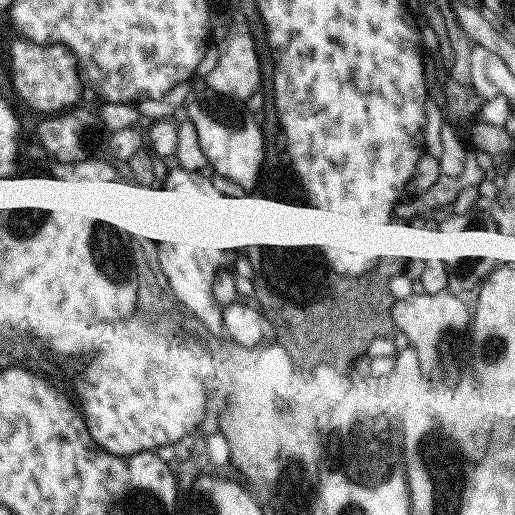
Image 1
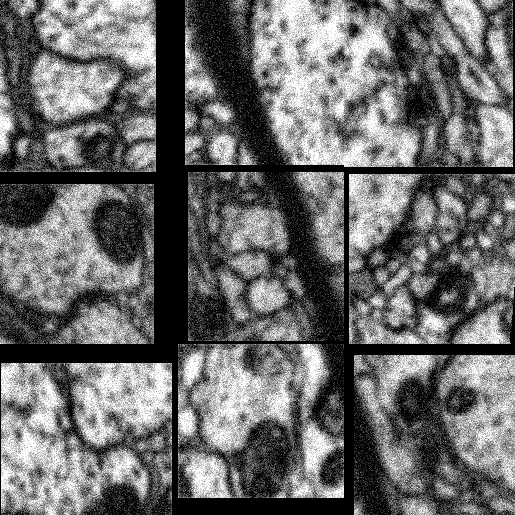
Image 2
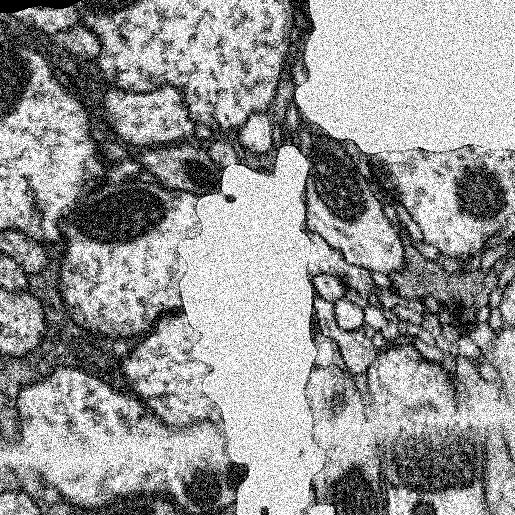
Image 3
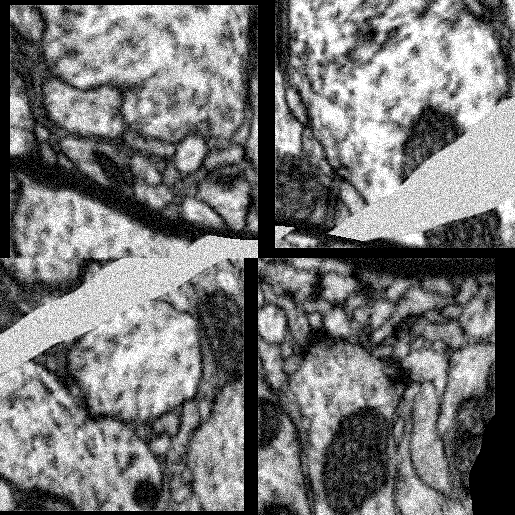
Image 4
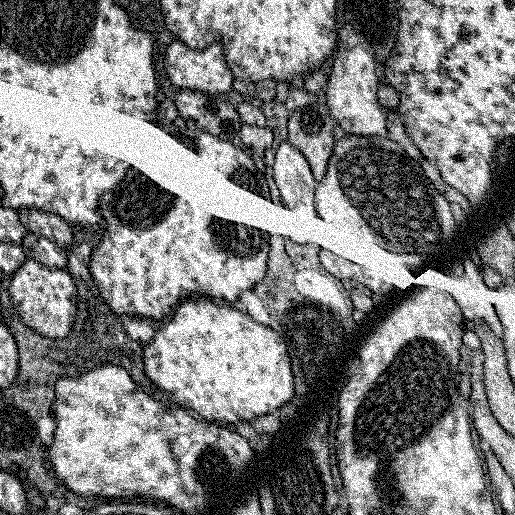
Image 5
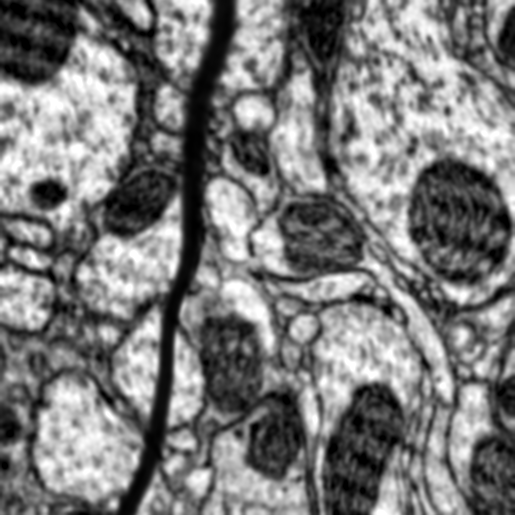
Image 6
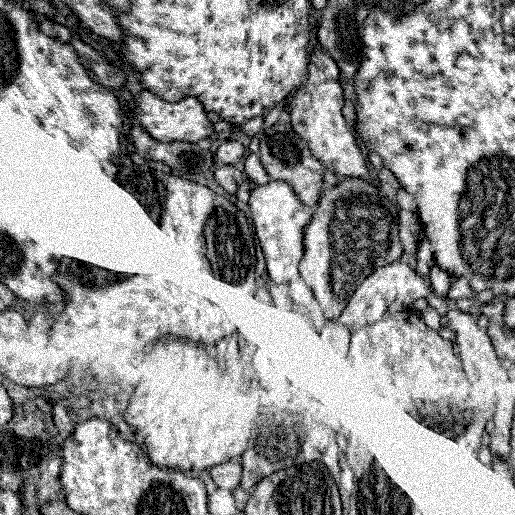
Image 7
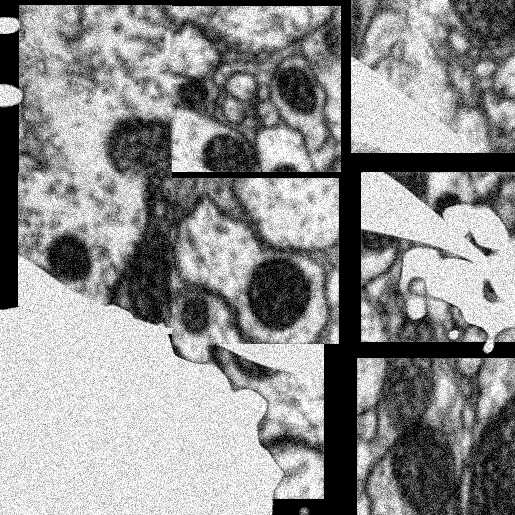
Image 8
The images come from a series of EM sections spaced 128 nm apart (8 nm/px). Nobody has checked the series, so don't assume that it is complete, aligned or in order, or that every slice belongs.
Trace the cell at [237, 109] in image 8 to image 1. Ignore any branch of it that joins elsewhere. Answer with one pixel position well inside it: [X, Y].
[125, 145]

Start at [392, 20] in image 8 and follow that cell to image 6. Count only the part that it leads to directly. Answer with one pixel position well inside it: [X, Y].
[339, 286]

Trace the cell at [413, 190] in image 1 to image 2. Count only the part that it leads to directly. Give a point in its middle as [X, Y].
[425, 209]

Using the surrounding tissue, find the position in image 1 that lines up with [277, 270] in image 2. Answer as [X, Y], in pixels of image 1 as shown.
[250, 314]

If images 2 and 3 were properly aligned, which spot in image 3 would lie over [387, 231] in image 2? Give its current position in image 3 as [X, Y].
[504, 200]

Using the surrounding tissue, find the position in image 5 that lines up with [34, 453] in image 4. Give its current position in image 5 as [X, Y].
[107, 459]

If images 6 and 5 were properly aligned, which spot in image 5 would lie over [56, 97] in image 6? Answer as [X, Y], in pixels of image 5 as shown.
[81, 76]

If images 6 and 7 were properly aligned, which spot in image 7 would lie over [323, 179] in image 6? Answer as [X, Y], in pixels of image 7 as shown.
[357, 144]

